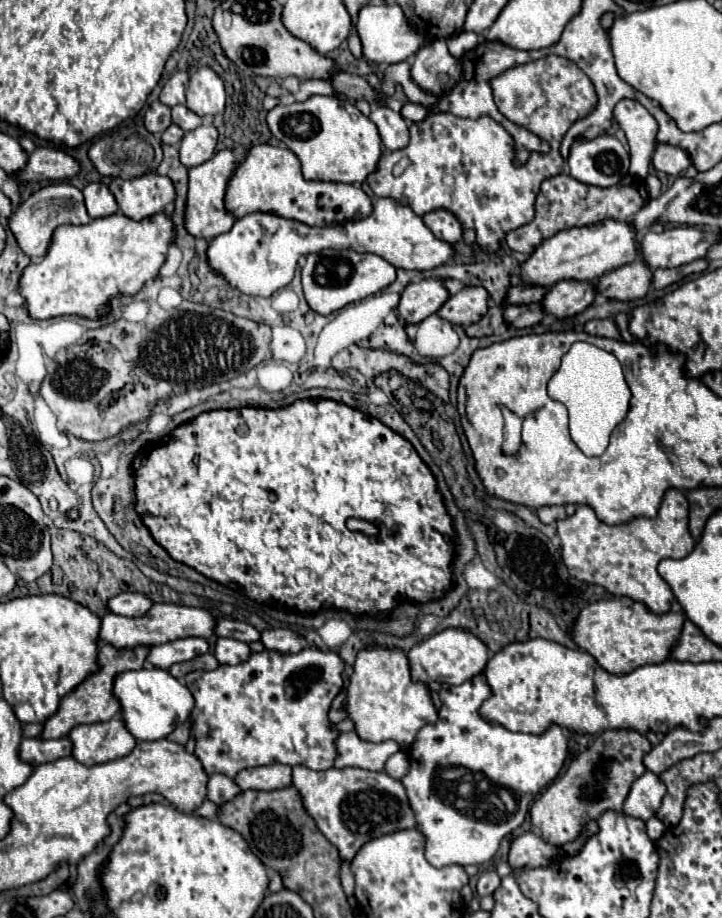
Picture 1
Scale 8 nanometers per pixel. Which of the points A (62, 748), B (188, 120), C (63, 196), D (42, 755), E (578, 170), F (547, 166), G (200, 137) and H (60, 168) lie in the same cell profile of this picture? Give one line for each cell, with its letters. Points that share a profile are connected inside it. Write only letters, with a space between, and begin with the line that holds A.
A D
B
C
E
F
G
H

